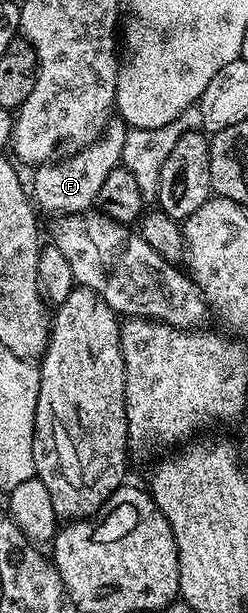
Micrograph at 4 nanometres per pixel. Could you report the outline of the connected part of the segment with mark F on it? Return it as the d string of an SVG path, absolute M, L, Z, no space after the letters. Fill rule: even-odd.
M109 122L101 138L94 140L89 147L82 147L78 151L71 152L67 156L69 159L57 158L55 161L39 164L33 170L36 172L32 175L32 187L30 183L30 195L35 206L41 212L42 210L49 211L49 216L52 217L87 212L95 204L98 191L102 188L106 177L116 167L121 166L120 154L124 144L125 130L123 122Z

